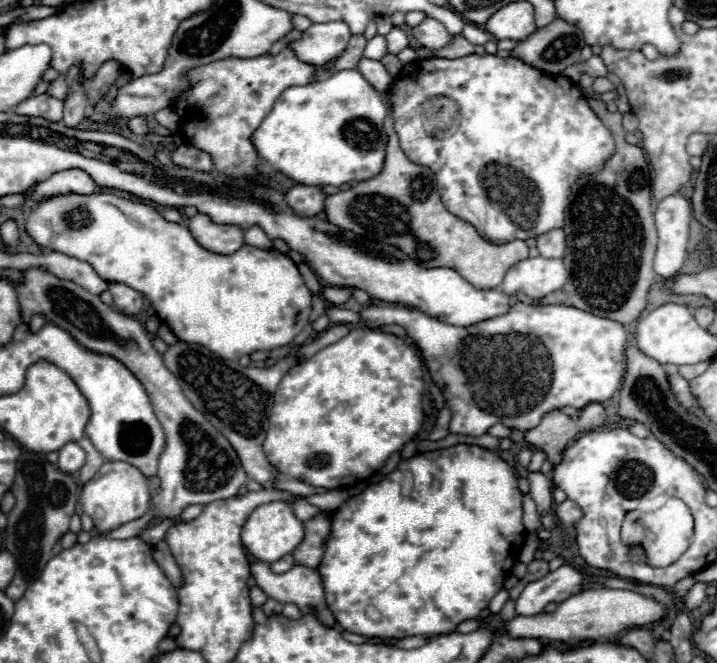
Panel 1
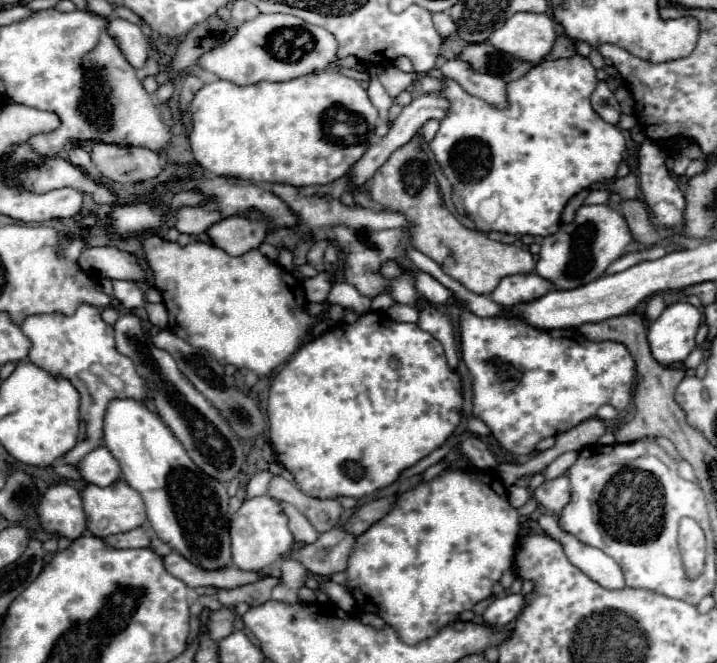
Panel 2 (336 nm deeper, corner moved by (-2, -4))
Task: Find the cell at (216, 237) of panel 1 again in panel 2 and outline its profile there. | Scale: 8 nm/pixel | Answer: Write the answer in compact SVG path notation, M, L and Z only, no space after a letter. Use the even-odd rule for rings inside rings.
M226 217L208 227L210 241L228 255L244 255L256 249L268 233L268 223L256 217Z

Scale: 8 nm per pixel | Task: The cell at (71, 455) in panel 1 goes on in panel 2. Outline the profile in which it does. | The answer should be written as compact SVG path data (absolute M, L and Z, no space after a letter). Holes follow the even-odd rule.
M106 447L90 451L78 467L80 475L98 487L108 487L120 479L120 465Z

